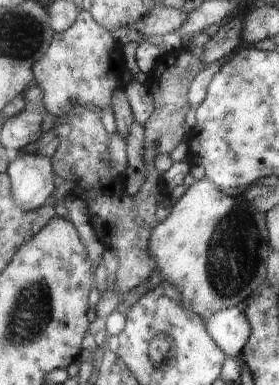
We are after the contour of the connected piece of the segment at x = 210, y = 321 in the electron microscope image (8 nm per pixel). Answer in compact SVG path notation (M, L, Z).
M233 306L211 314L205 320L206 330L211 339L224 351L226 356L240 357L251 335L251 326L244 311Z

